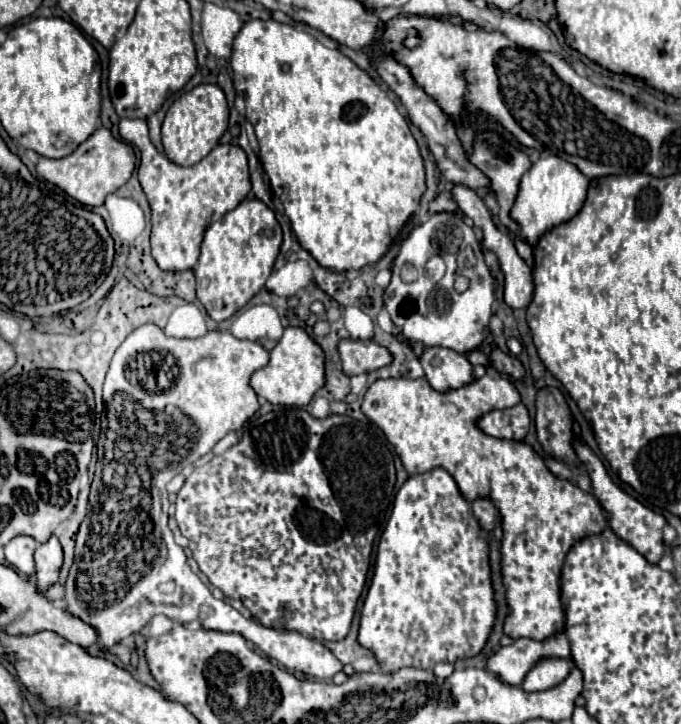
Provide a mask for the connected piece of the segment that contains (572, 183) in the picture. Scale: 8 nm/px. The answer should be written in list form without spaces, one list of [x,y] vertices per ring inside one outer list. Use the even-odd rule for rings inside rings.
[[[544,149],[541,159],[531,165],[531,169],[521,177],[519,195],[511,209],[511,217],[521,227],[521,237],[531,245],[551,229],[551,225],[559,225],[559,221],[567,221],[567,217],[575,217],[575,213],[583,207],[589,188],[589,179],[565,159]]]

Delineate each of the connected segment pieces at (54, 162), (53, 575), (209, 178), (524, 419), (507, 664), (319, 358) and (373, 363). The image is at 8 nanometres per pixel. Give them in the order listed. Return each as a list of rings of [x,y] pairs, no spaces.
[[[99,127],[71,155],[61,157],[61,159],[39,157],[39,163],[37,163],[37,175],[39,177],[57,185],[67,195],[71,195],[73,199],[77,199],[77,201],[81,201],[83,205],[89,205],[89,207],[103,205],[103,201],[109,193],[115,193],[121,185],[127,183],[133,169],[135,169],[133,147],[129,143],[115,139],[111,135],[111,131],[105,129],[105,127]]]
[[[55,535],[47,543],[43,543],[35,549],[37,571],[35,571],[33,579],[41,591],[45,591],[51,583],[57,581],[59,571],[61,571],[61,563],[63,563],[63,549],[61,549],[61,543]]]
[[[121,119],[119,133],[141,151],[139,181],[151,205],[151,249],[157,265],[167,271],[193,269],[207,225],[235,209],[251,191],[245,151],[239,145],[217,145],[197,165],[181,167],[153,147],[145,119]]]
[[[523,403],[509,409],[491,411],[479,419],[479,427],[487,435],[493,435],[499,439],[517,439],[517,441],[521,441],[527,435],[529,423],[531,419]]]
[[[557,633],[543,641],[515,639],[509,647],[501,647],[497,653],[487,657],[485,669],[497,675],[507,685],[521,685],[527,671],[543,657],[569,657],[569,641],[565,633]]]
[[[287,327],[275,349],[271,351],[271,361],[253,373],[251,387],[259,397],[265,397],[269,403],[275,405],[307,405],[313,395],[325,383],[325,355],[323,349],[301,329],[301,327]]]
[[[341,339],[339,341],[339,355],[341,355],[343,371],[349,377],[381,369],[393,361],[391,353],[371,339],[369,341]]]

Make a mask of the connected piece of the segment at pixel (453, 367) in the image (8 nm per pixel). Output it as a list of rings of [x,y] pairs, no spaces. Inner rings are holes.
[[[429,347],[421,359],[425,377],[435,391],[459,389],[473,381],[473,365],[465,355],[445,349],[445,347]]]

